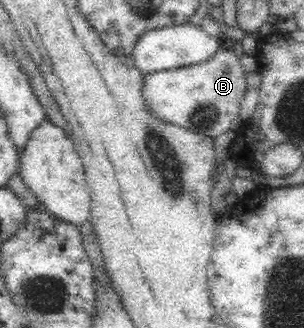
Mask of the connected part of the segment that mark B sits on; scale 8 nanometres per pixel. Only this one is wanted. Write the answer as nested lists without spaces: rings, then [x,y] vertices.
[[[220,49],[203,63],[146,74],[144,94],[149,108],[165,120],[216,139],[239,119],[247,75],[232,51]]]

